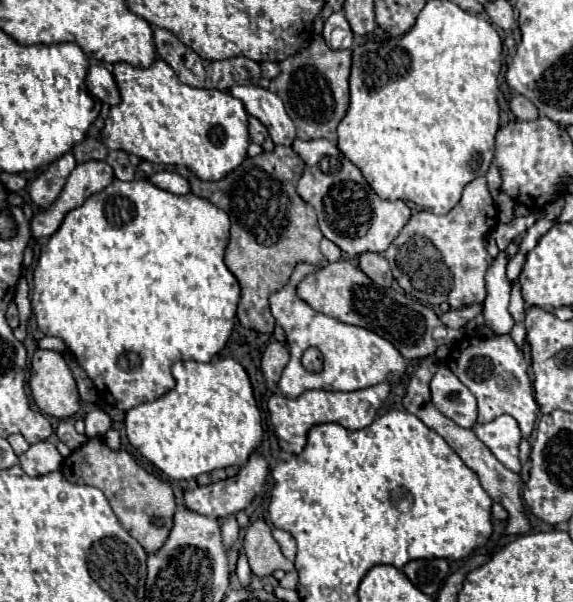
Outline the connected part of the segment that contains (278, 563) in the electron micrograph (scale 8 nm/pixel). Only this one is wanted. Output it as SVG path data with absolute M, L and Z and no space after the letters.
M257 519L257 521L253 521L253 523L247 527L243 547L245 547L245 551L247 551L251 571L253 571L257 577L271 575L271 573L277 571L277 569L293 571L293 563L289 563L289 561L283 557L283 553L281 553L277 541L273 539L271 527L269 527L267 521L263 521L263 519Z

